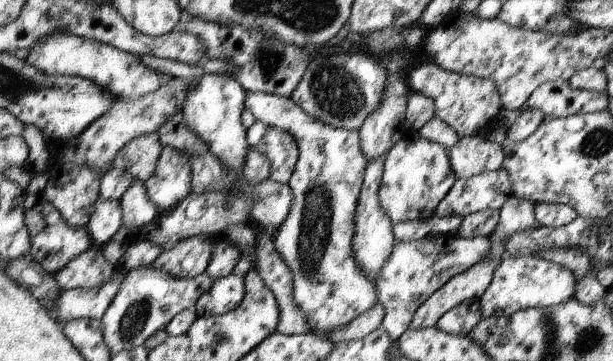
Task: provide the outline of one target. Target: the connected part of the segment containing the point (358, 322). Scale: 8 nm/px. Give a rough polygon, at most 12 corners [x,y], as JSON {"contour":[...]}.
{"contour":[[381,302],[345,327],[330,332],[334,343],[360,340],[385,319]]}

